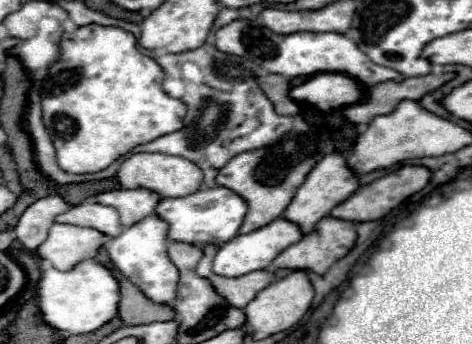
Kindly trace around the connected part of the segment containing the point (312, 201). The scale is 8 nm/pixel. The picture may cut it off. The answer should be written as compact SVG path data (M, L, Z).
M330 153L314 165L314 169L304 179L304 183L296 189L290 205L282 213L282 219L296 223L300 231L308 235L308 231L312 231L312 227L316 227L316 223L322 217L326 217L328 211L332 211L332 207L336 207L336 203L348 199L348 195L352 195L356 187L358 187L358 179L356 175L352 175L352 171L348 171L348 167L344 167L344 157L340 153Z

